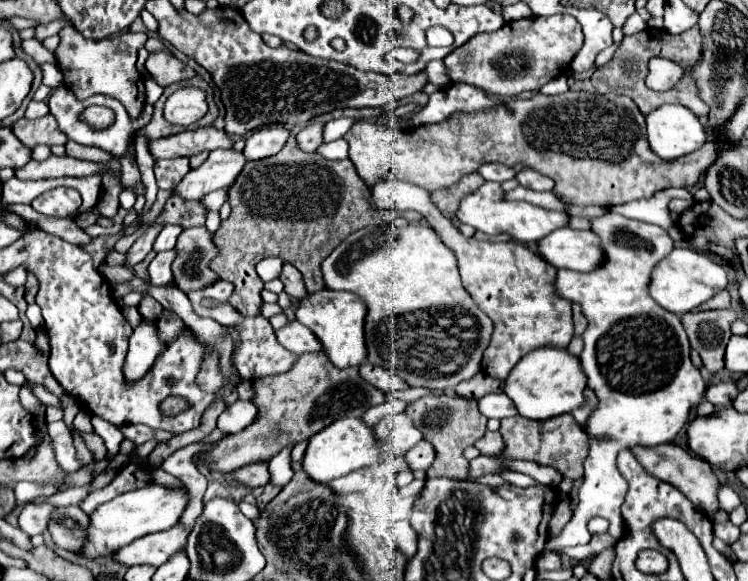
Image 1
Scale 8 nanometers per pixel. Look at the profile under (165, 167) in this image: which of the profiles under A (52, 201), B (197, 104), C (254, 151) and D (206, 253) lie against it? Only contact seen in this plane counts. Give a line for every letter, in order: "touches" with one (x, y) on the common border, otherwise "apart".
A: apart
B: apart
C: apart
D: apart

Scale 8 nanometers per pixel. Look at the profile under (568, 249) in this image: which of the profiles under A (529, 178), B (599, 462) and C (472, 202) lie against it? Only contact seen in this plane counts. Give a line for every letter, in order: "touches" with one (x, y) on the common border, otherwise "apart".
A: apart
B: touches (602, 248)
C: touches (551, 232)

